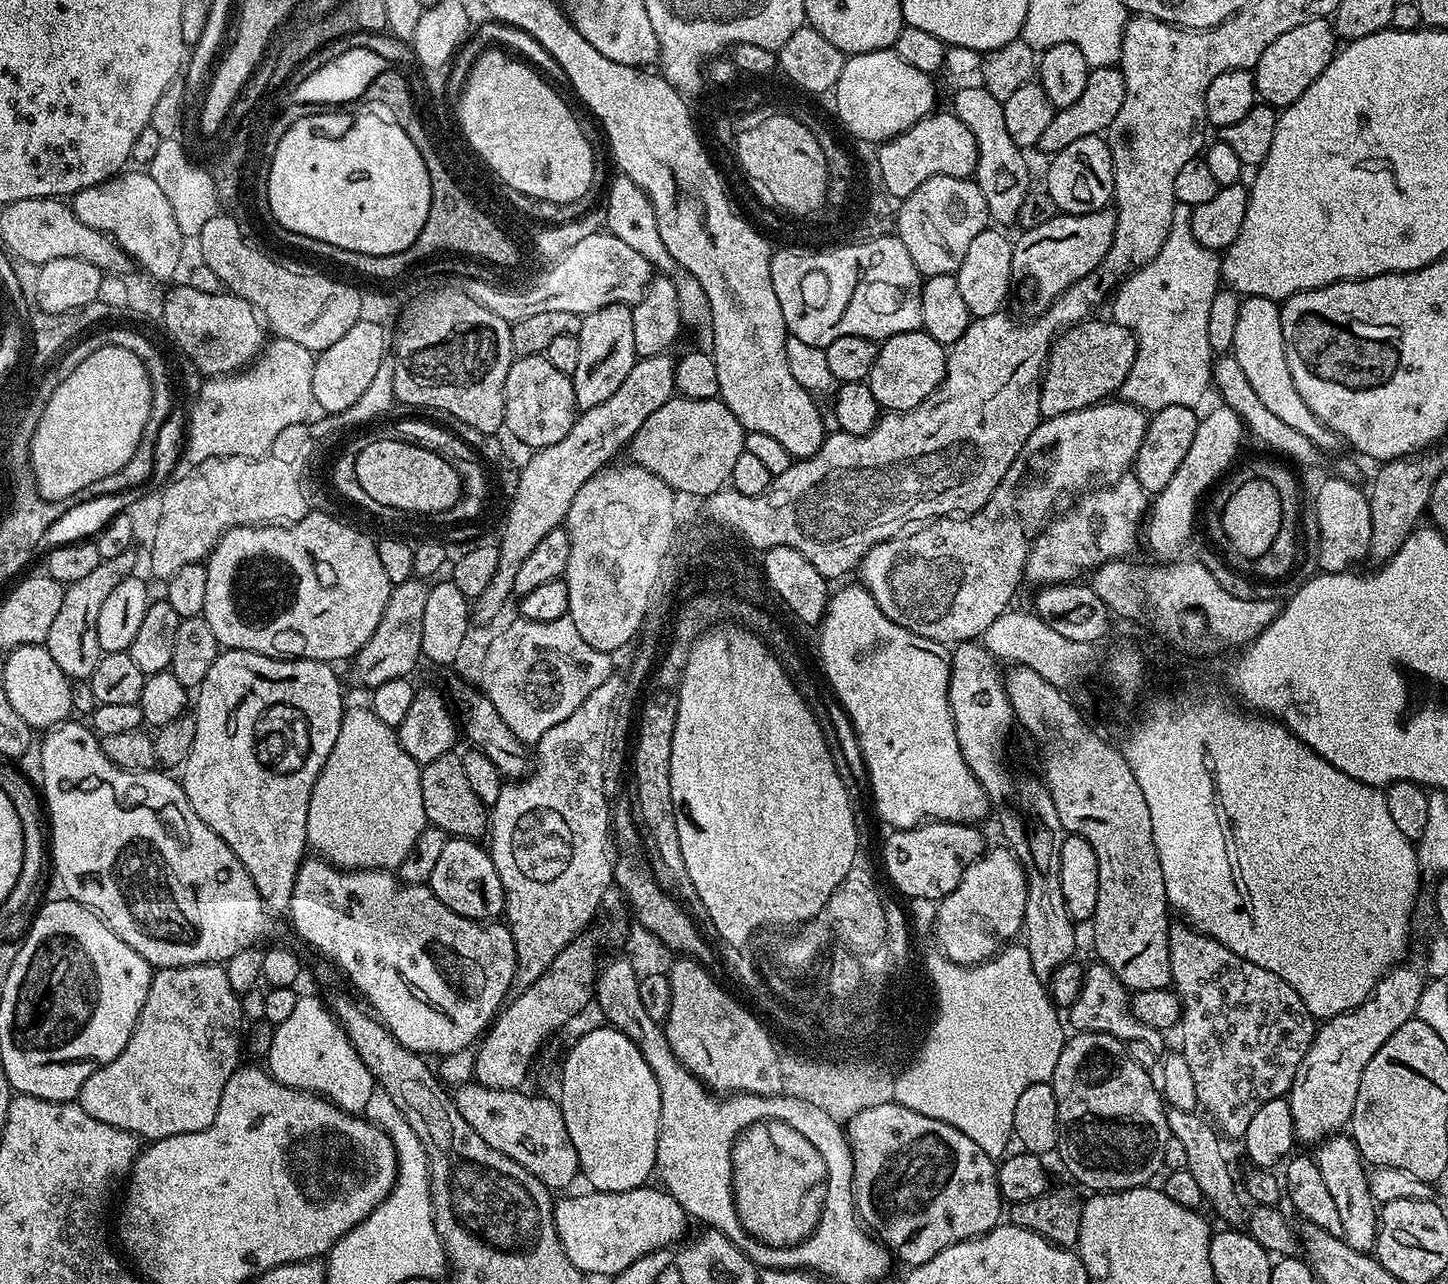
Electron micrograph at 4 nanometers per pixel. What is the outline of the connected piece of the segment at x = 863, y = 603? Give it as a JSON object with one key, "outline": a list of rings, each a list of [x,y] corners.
{"outline":[[[856,582],[846,585],[845,588],[838,589],[837,592],[835,589],[831,593],[828,609],[825,610],[824,618],[818,625],[818,631],[820,631],[820,660],[824,663],[824,672],[828,675],[829,682],[832,683],[830,685],[831,691],[846,710],[846,714],[856,731],[856,737],[864,755],[864,765],[868,767],[870,796],[872,792],[872,800],[876,803],[877,814],[886,823],[892,824],[888,826],[893,829],[915,828],[916,825],[930,820],[949,820],[955,824],[979,825],[981,823],[980,820],[986,819],[988,808],[990,809],[988,792],[980,785],[978,778],[974,778],[970,766],[964,761],[964,755],[958,744],[958,734],[954,726],[950,702],[948,701],[948,683],[950,682],[950,666],[952,665],[949,649],[930,638],[922,638],[918,634],[898,626],[898,622],[890,622],[890,618],[886,618],[886,614],[882,614],[882,610],[878,610],[872,595]]]}

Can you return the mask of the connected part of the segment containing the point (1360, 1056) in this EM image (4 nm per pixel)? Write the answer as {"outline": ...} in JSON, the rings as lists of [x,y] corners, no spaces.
{"outline":[[[1397,966],[1387,972],[1357,1008],[1325,1020],[1317,1027],[1316,1037],[1286,1093],[1299,1143],[1319,1145],[1351,1121],[1354,1098],[1358,1098],[1358,1082],[1362,1082],[1366,1062],[1378,1054],[1382,1042],[1386,1042],[1398,1026],[1414,1019],[1426,980],[1422,972],[1420,977],[1418,969],[1404,967]]]}

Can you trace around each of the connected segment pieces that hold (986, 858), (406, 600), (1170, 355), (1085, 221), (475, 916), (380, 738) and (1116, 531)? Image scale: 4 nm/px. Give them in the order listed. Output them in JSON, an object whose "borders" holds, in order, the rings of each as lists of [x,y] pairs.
{"borders":[[[[989,847],[984,855],[962,874],[962,880],[950,894],[935,905],[936,940],[947,960],[961,966],[980,964],[996,955],[1012,936],[1024,927],[1026,880],[1011,848]]],[[[413,578],[393,587],[390,602],[370,638],[351,661],[352,676],[361,689],[371,690],[390,682],[390,678],[407,677],[408,671],[422,660],[422,617],[426,614],[429,585],[423,579]]],[[[1177,201],[1171,215],[1170,234],[1162,250],[1151,262],[1126,276],[1113,295],[1110,313],[1113,323],[1126,326],[1136,340],[1134,364],[1118,393],[1125,403],[1136,405],[1150,414],[1170,405],[1201,407],[1212,384],[1214,353],[1207,333],[1207,319],[1210,318],[1214,294],[1220,290],[1222,282],[1220,261],[1221,257],[1213,249],[1202,246],[1194,238],[1191,205]]],[[[1111,207],[1086,214],[1057,214],[1042,226],[1026,229],[1012,245],[1014,300],[1029,317],[1045,312],[1064,291],[1100,267],[1114,242],[1116,213]]],[[[450,838],[430,873],[427,885],[438,902],[450,906],[450,910],[454,910],[454,914],[462,914],[462,918],[492,922],[505,911],[504,890],[498,870],[489,849],[475,839]]],[[[349,707],[342,718],[342,726],[338,730],[338,738],[334,742],[334,750],[330,750],[330,758],[326,758],[326,766],[322,766],[322,770],[318,774],[318,782],[314,782],[314,790],[310,794],[310,810],[306,814],[308,848],[311,851],[316,851],[313,853],[319,859],[328,861],[335,868],[345,870],[359,870],[361,868],[399,869],[400,864],[406,858],[406,854],[410,854],[410,850],[414,850],[414,842],[418,842],[418,834],[422,834],[422,830],[428,824],[426,810],[422,806],[420,770],[421,765],[416,764],[414,758],[410,758],[410,754],[406,754],[406,750],[401,746],[397,729],[386,726],[386,722],[382,722],[382,718],[378,718],[378,714],[374,714],[371,707]]],[[[1125,474],[1114,484],[1085,491],[1071,507],[1061,511],[1059,515],[1049,520],[1043,532],[1039,533],[1036,539],[1033,540],[1032,548],[1028,551],[1024,566],[1024,580],[1027,583],[1036,584],[1035,586],[1076,582],[1083,577],[1080,576],[1083,572],[1091,574],[1097,568],[1101,568],[1103,564],[1110,564],[1119,561],[1121,558],[1128,558],[1128,555],[1132,552],[1132,547],[1136,544],[1136,524],[1143,525],[1149,511],[1149,493],[1145,492],[1135,474]]]]}

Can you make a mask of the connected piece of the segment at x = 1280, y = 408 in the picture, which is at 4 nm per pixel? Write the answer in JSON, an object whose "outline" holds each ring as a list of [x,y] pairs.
{"outline":[[[1248,294],[1241,299],[1230,352],[1236,357],[1238,366],[1242,366],[1254,394],[1258,394],[1258,398],[1266,405],[1266,410],[1270,410],[1270,414],[1275,414],[1281,422],[1286,422],[1290,430],[1306,434],[1306,438],[1314,440],[1321,453],[1328,454],[1336,447],[1341,447],[1340,437],[1314,415],[1310,406],[1306,406],[1306,402],[1302,402],[1302,394],[1298,394],[1290,378],[1290,366],[1286,362],[1280,325],[1280,304],[1277,301],[1266,298],[1263,294]]]}

